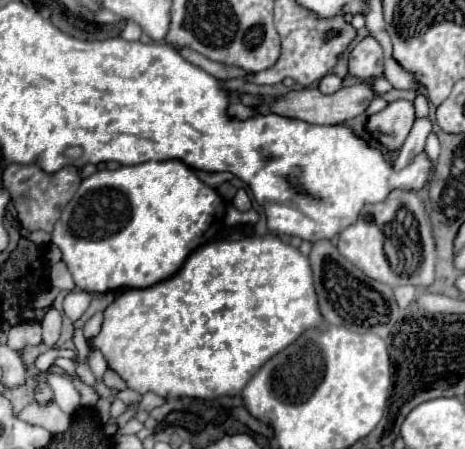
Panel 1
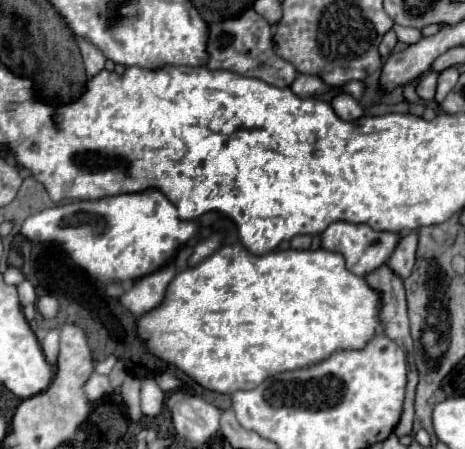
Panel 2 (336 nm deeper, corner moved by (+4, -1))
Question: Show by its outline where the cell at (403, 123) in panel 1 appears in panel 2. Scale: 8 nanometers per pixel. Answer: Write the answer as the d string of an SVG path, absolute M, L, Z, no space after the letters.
M426 72L426 74L420 78L420 82L418 82L418 86L416 86L416 92L418 92L420 98L424 98L424 100L432 100L432 98L434 98L438 76L440 76L438 72Z

